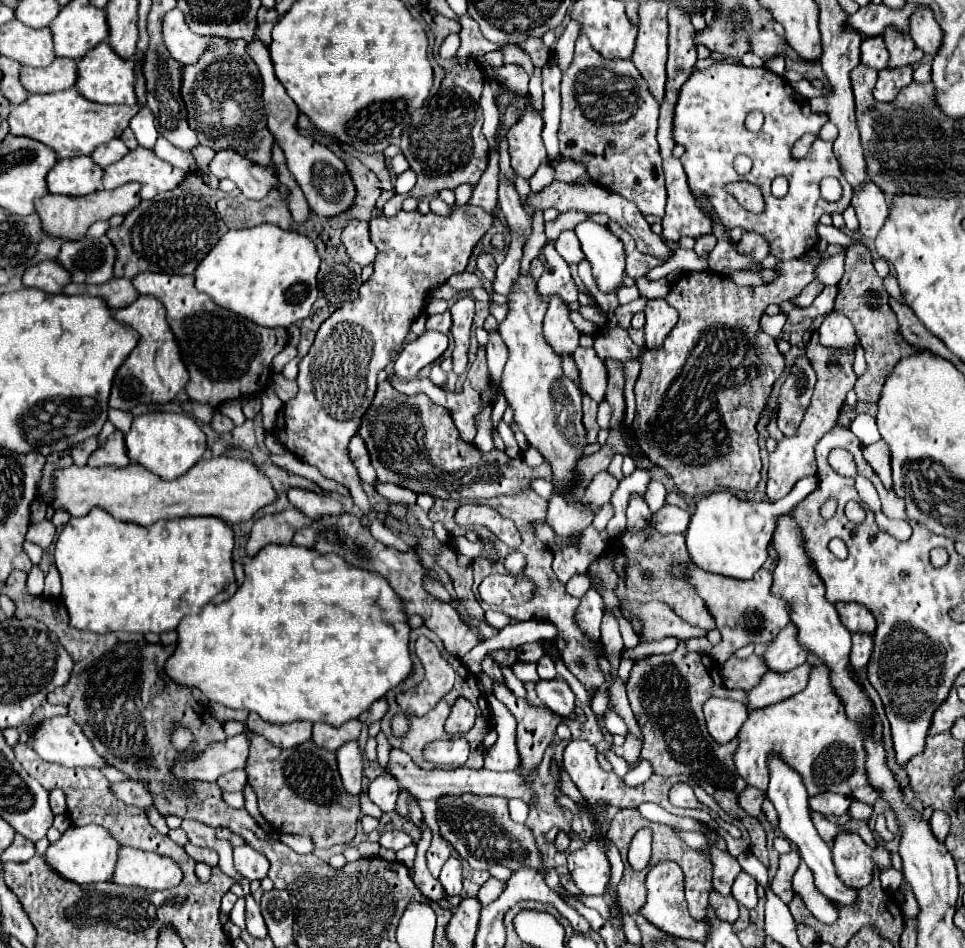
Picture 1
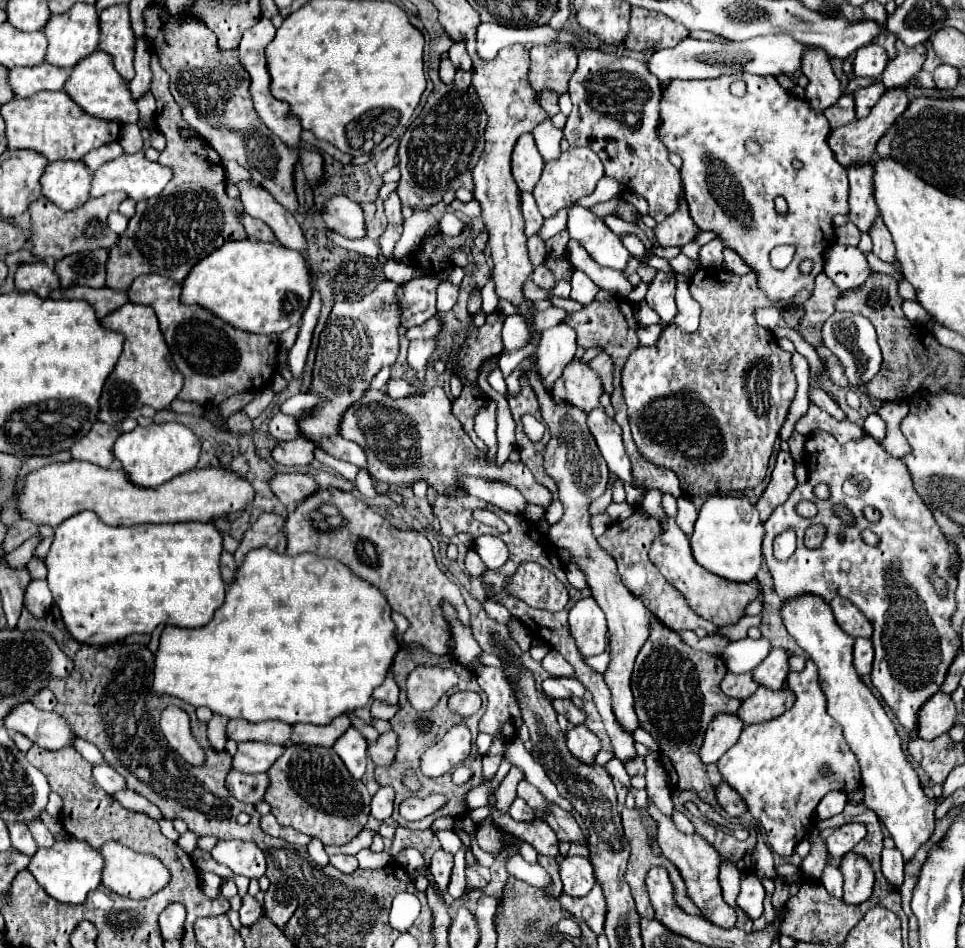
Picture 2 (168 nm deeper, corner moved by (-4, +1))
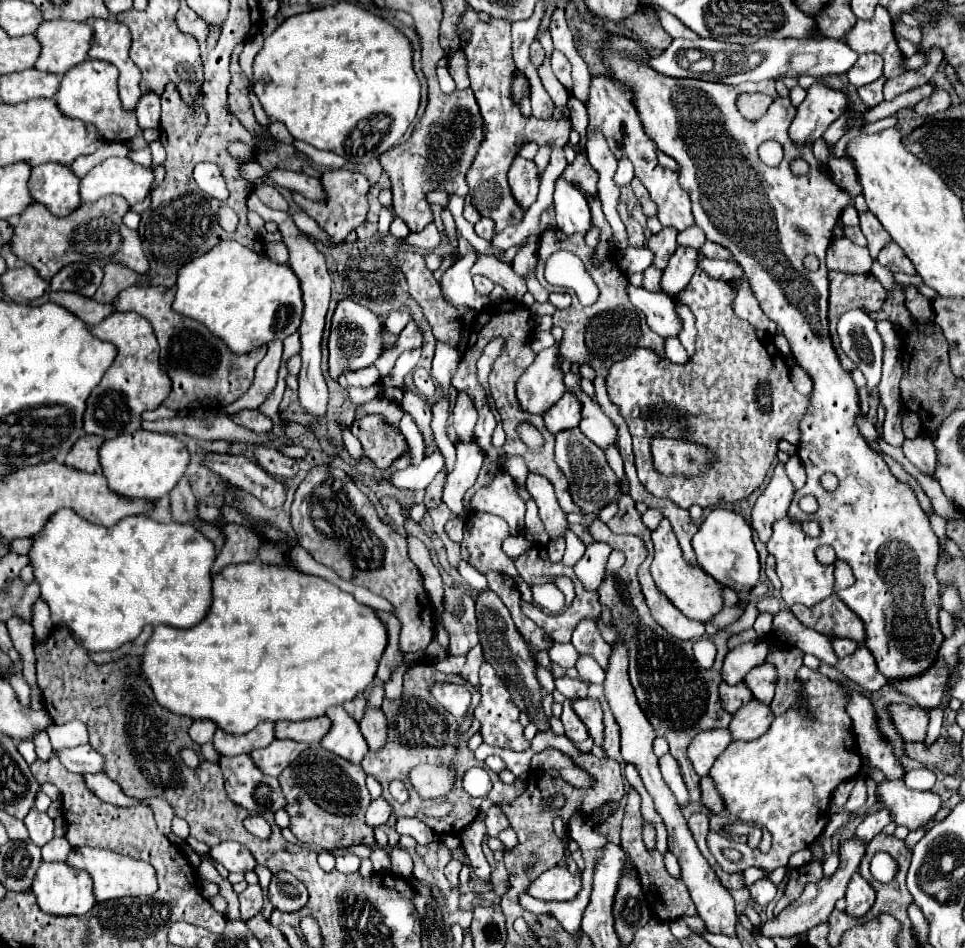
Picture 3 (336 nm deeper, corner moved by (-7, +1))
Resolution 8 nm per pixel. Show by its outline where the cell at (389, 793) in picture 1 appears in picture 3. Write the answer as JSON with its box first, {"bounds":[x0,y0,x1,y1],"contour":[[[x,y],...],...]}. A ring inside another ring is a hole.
{"bounds":[367,798,391,828],"contour":[[[377,798],[377,800],[371,802],[371,806],[367,810],[367,824],[373,826],[373,828],[381,826],[381,824],[385,824],[389,820],[389,816],[391,816],[389,802],[385,798]]]}

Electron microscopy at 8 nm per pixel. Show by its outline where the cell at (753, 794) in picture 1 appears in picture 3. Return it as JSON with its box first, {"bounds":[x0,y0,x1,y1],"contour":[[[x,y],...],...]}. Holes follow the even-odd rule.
{"bounds":[701,776,725,814],"contour":[[[703,776],[703,778],[701,778],[701,798],[703,798],[705,808],[709,808],[711,812],[715,812],[715,814],[725,812],[723,798],[721,798],[719,790],[715,788],[715,782],[713,782],[709,776]]]}

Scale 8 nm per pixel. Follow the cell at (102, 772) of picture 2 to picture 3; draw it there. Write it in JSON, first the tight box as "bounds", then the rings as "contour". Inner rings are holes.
{"bounds":[57,744,105,774],"contour":[[[83,744],[77,748],[57,750],[63,766],[71,772],[79,774],[103,774],[105,772],[105,756],[99,754],[91,744]]]}

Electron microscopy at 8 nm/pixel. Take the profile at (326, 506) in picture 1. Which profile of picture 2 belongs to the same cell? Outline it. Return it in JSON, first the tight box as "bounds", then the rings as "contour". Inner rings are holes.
{"bounds":[270,472,316,508],"contour":[[[290,472],[290,474],[276,474],[270,480],[270,490],[282,504],[292,504],[292,508],[308,498],[312,490],[316,490],[316,482],[300,472]]]}

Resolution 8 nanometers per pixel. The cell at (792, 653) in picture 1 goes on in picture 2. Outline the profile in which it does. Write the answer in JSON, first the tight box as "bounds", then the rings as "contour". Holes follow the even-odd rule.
{"bounds":[752,648,788,690],"contour":[[[774,648],[766,660],[762,660],[762,664],[758,664],[752,670],[752,678],[760,684],[766,686],[770,690],[780,690],[782,682],[788,674],[788,654],[782,648]]]}

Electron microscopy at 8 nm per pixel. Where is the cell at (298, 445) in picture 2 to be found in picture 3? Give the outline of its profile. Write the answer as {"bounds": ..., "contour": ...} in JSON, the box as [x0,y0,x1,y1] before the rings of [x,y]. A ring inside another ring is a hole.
{"bounds":[255,446,299,478],"contour":[[[265,446],[265,448],[257,448],[255,456],[259,460],[259,464],[271,474],[271,476],[281,476],[281,478],[291,478],[299,472],[299,464],[295,458],[289,458],[285,454],[281,454],[277,448],[273,446]]]}

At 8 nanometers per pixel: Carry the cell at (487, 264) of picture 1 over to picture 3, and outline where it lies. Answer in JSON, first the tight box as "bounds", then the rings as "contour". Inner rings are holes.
{"bounds":[475,218,493,240],"contour":[[[481,218],[475,224],[475,232],[477,232],[477,236],[481,236],[485,240],[491,240],[493,238],[493,222],[489,218]]]}

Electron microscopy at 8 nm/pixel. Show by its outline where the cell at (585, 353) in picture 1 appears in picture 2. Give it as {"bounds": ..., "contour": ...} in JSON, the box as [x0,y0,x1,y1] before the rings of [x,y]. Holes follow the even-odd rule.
{"bounds":[552,358,602,414],"contour":[[[578,358],[566,366],[562,378],[556,382],[552,390],[554,402],[568,402],[586,414],[600,406],[598,404],[600,394],[602,382],[598,374],[590,370],[586,364],[578,362]]]}

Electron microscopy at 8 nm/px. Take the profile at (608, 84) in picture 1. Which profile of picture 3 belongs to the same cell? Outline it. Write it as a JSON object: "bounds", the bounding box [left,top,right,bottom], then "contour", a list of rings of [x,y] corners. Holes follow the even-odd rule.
{"bounds":[585,74,693,230],"contour":[[[605,74],[591,76],[591,88],[589,88],[589,98],[587,98],[585,106],[587,106],[587,114],[589,114],[587,132],[601,132],[617,160],[629,158],[633,162],[635,176],[647,188],[653,204],[657,206],[657,218],[661,220],[661,224],[673,226],[677,230],[685,230],[685,228],[693,226],[689,194],[679,186],[677,172],[663,168],[657,162],[657,148],[643,130],[639,112],[633,104],[633,90],[627,84],[617,82],[611,76],[605,76]]]}

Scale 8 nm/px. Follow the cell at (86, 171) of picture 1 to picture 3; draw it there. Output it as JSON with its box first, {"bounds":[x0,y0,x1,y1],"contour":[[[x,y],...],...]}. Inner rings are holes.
{"bounds":[29,162,81,216],"contour":[[[47,162],[35,166],[29,178],[29,190],[33,200],[45,204],[55,216],[67,216],[81,204],[79,194],[81,180],[69,166]]]}

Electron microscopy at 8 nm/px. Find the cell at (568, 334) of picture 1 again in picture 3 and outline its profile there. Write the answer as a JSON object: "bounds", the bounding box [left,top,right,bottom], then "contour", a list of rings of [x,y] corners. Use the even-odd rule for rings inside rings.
{"bounds":[517,346,565,414],"contour":[[[557,346],[541,350],[517,382],[519,404],[533,414],[543,414],[563,396],[565,390]]]}

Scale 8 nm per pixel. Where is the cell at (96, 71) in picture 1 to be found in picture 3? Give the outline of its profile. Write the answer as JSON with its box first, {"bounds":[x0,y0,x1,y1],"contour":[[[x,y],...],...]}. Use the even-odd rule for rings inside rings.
{"bounds":[55,58,139,142],"contour":[[[87,58],[79,66],[73,66],[61,78],[61,86],[59,86],[55,100],[57,100],[57,106],[63,110],[63,114],[95,124],[99,128],[99,132],[105,136],[105,140],[125,142],[125,140],[133,138],[139,130],[135,114],[131,110],[125,110],[123,102],[119,102],[117,70],[109,62]]]}

